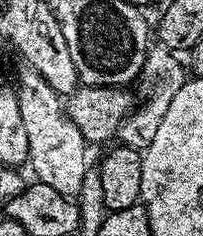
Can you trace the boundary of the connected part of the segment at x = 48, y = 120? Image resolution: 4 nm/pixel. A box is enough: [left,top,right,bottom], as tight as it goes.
[16,71,88,198]

